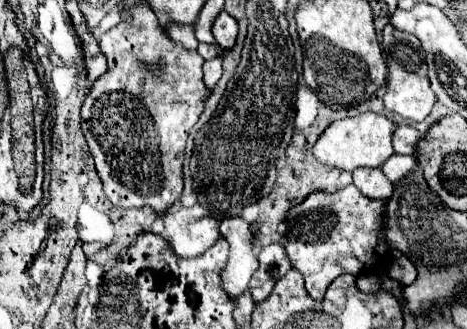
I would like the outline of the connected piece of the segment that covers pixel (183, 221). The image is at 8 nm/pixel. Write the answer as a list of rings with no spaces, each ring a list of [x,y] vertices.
[[[201,207],[169,209],[165,213],[163,237],[169,241],[173,251],[181,257],[197,257],[207,251],[219,237],[219,221]]]

